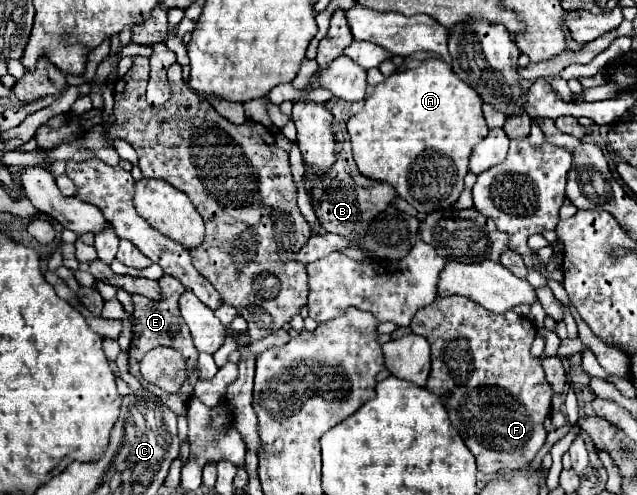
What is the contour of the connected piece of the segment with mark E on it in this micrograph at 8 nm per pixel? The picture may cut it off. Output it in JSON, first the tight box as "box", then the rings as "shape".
{"box":[129,274,199,376],"shape":[[[167,274],[159,278],[159,286],[161,286],[161,300],[151,300],[141,294],[131,294],[131,300],[133,300],[133,314],[131,316],[135,318],[135,324],[133,324],[133,338],[131,338],[131,346],[129,346],[129,372],[133,376],[139,374],[141,356],[155,346],[171,346],[171,348],[179,350],[185,356],[189,372],[197,364],[199,352],[191,340],[189,328],[179,312],[179,296],[185,292],[185,288],[177,278],[167,276]]]}

